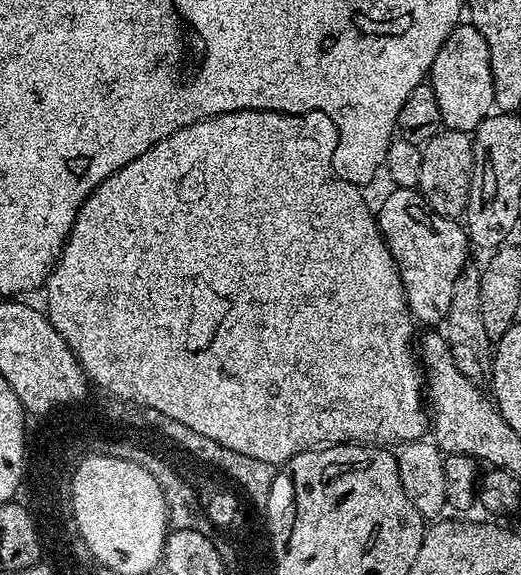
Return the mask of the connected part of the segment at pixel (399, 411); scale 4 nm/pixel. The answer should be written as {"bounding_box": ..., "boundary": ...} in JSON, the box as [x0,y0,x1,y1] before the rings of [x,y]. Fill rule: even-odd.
{"bounding_box":[46,110,430,454],"boundary":[[[242,110],[241,112],[227,112],[221,116],[211,116],[205,120],[195,120],[190,126],[182,130],[172,132],[166,138],[159,140],[146,154],[138,154],[134,162],[122,166],[110,178],[103,180],[86,198],[86,202],[78,210],[74,226],[68,235],[68,241],[64,244],[64,249],[60,251],[60,257],[56,260],[56,267],[48,275],[46,289],[48,288],[48,308],[46,315],[48,321],[62,334],[66,346],[78,358],[78,362],[84,367],[84,372],[88,375],[89,381],[96,384],[105,393],[110,391],[110,386],[118,386],[118,382],[110,382],[112,378],[124,378],[124,374],[148,374],[152,366],[152,374],[190,374],[190,382],[210,382],[210,394],[220,394],[220,402],[230,402],[230,410],[252,410],[252,416],[236,416],[230,418],[230,428],[232,432],[238,430],[248,430],[248,440],[262,440],[264,450],[272,450],[274,454],[274,430],[284,430],[286,438],[304,438],[304,444],[314,448],[327,446],[330,444],[366,444],[369,446],[399,446],[410,440],[421,439],[429,431],[430,416],[426,411],[426,389],[422,383],[422,368],[418,363],[417,353],[414,351],[414,336],[412,340],[412,327],[414,321],[412,312],[408,309],[408,299],[402,286],[402,278],[396,269],[394,258],[386,246],[384,236],[380,232],[380,226],[373,209],[368,208],[363,201],[363,194],[357,185],[338,179],[333,176],[329,165],[320,157],[320,152],[316,149],[316,144],[308,140],[304,133],[305,121],[298,116],[288,116],[284,112],[259,112],[258,110]],[[274,416],[272,424],[266,424],[264,418]]]}

